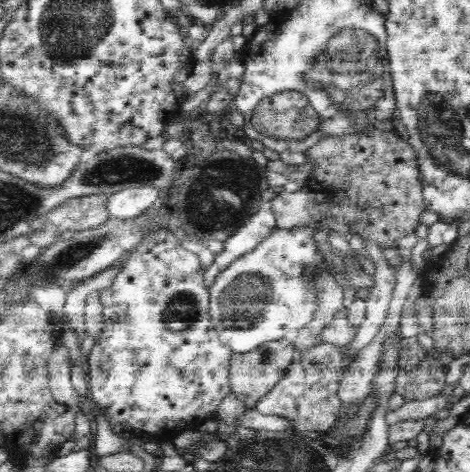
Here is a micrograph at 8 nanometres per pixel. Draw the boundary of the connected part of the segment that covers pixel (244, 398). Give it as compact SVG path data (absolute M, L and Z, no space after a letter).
M292 337L266 342L245 353L233 353L229 366L231 392L246 407L252 409L285 376L287 369L296 359L297 350L292 345Z

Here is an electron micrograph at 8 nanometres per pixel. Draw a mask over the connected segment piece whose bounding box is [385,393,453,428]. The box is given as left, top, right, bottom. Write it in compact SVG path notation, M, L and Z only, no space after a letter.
M441 393L422 400L406 400L406 402L396 410L387 409L385 420L387 426L390 428L392 424L398 424L398 422L426 419L434 415L438 410L450 406L452 401L453 399L450 396L442 395Z

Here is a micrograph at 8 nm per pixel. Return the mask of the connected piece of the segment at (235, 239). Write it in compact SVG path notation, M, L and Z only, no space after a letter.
M262 203L257 212L223 242L223 249L216 254L214 262L204 271L204 285L210 289L226 268L244 254L250 253L273 233L276 218L268 204Z

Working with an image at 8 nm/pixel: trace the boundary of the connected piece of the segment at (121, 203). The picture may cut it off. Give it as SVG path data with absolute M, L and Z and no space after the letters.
M152 186L127 188L110 195L107 212L111 218L130 220L138 218L154 206L156 200L163 199L161 192Z

